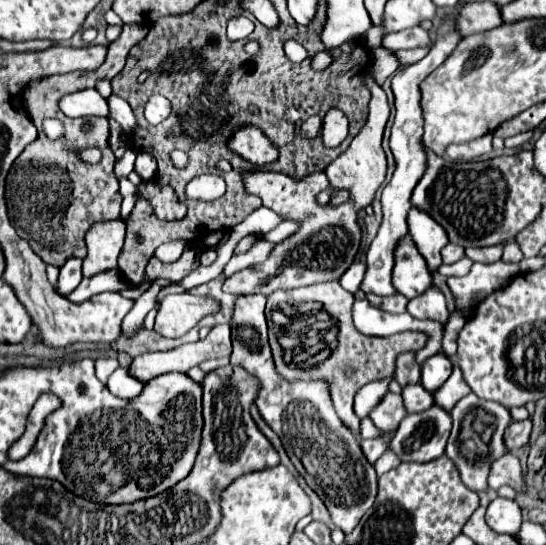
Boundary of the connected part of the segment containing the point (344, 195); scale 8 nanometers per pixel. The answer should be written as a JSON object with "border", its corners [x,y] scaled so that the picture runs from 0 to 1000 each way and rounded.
{"border":[[[608,347],[608,365],[601,369],[601,380],[619,380],[641,369],[641,350],[637,347]]]}

